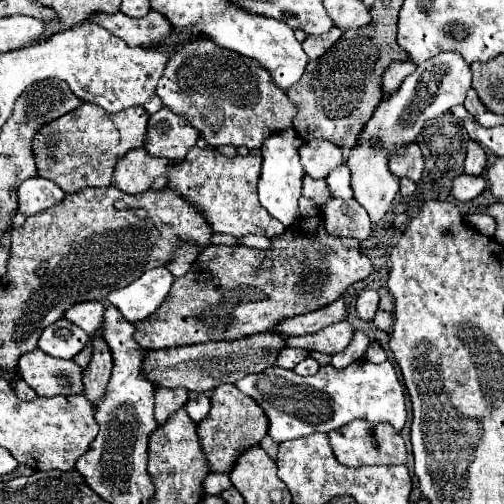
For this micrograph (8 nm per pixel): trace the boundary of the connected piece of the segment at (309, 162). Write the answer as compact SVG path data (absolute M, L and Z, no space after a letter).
M311 139L303 143L301 151L301 165L313 179L325 179L329 171L339 167L343 161L341 147L325 141L325 139Z

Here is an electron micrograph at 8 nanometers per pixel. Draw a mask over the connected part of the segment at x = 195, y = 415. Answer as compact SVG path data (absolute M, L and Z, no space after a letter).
M195 395L187 405L185 405L185 411L189 413L189 417L195 421L195 423L201 423L205 417L207 417L207 413L209 413L209 409L211 409L211 401L209 401L209 397L207 395Z

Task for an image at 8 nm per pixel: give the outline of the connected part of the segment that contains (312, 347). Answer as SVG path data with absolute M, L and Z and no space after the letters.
M341 321L335 325L329 325L317 333L301 335L301 337L289 337L287 345L291 347L303 347L307 351L321 351L321 353L339 353L347 349L347 345L353 339L353 325L349 321Z

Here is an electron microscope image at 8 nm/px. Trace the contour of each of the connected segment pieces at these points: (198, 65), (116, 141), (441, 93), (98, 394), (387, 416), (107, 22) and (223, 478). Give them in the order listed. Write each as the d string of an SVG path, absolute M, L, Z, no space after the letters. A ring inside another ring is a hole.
M205 37L185 43L185 49L177 49L169 57L157 83L157 95L171 111L185 115L211 147L235 145L261 149L265 137L291 129L297 115L297 105L273 83L273 77L259 63L217 47Z
M83 103L75 111L41 127L33 139L33 153L39 175L57 183L65 193L77 193L87 187L111 185L115 161L127 151L143 147L147 135L149 113L143 107L129 107L117 115L109 115L103 107Z
M453 51L435 55L433 59L419 63L415 73L405 77L401 87L375 109L373 117L363 127L361 137L379 139L385 145L385 151L389 151L389 155L393 151L401 151L407 143L417 139L425 121L431 121L447 113L453 105L461 105L469 89L471 89L471 69L465 63L465 59L461 59L461 55Z
M99 333L93 335L89 343L93 347L93 357L87 369L83 371L83 383L85 383L85 397L95 405L105 395L105 387L111 377L113 361L111 361L109 345Z
M355 361L345 369L333 369L325 365L313 377L299 377L283 367L269 367L261 373L245 375L235 383L239 391L253 397L269 417L269 435L275 441L289 441L311 435L315 431L333 431L353 419L367 419L369 423L391 423L401 429L407 421L405 391L399 383L395 369L389 361L375 365L369 361ZM309 393L323 393L311 397ZM311 397L311 399L309 399Z
M149 11L149 15L141 19L133 19L123 13L93 15L89 23L99 23L107 31L129 43L129 47L161 47L163 41L171 35L169 21L157 11Z
M209 473L207 479L203 481L203 487L205 487L205 495L219 495L221 491L229 489L231 487L231 479L227 473Z

